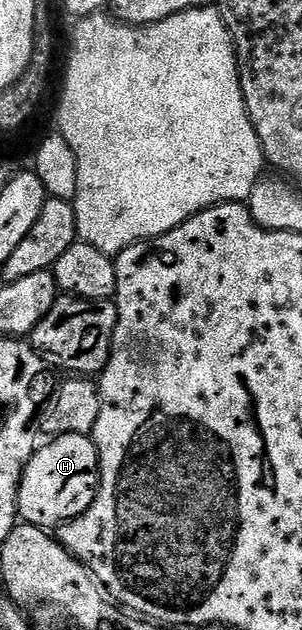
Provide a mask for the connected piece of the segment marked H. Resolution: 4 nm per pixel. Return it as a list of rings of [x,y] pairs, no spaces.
[[[77,432],[56,435],[45,446],[40,445],[26,465],[18,488],[19,518],[30,526],[46,530],[54,529],[64,522],[78,518],[90,508],[99,490],[99,453],[90,437]]]

